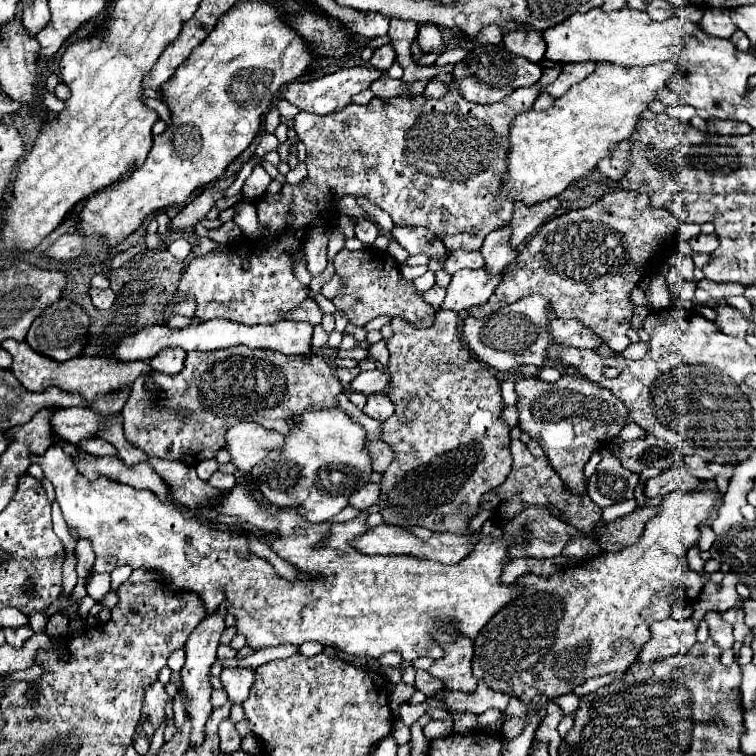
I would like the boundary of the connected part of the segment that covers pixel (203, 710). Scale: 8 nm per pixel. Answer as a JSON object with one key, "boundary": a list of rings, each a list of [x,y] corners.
{"boundary":[[[221,608],[221,612],[215,612],[213,616],[205,616],[205,620],[199,624],[197,630],[191,632],[187,644],[185,644],[185,652],[187,652],[187,660],[185,666],[181,670],[181,682],[183,682],[183,690],[189,698],[189,702],[185,704],[187,710],[187,718],[191,720],[191,738],[189,738],[189,748],[197,748],[201,746],[201,742],[205,740],[205,722],[211,716],[211,684],[209,684],[209,670],[215,662],[217,656],[217,646],[219,646],[219,638],[225,630],[225,608]]]}

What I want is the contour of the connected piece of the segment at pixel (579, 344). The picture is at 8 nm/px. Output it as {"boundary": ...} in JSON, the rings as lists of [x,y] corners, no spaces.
{"boundary":[[[551,320],[547,324],[549,336],[553,336],[553,344],[561,346],[575,346],[575,348],[597,348],[601,346],[601,338],[593,332],[589,332],[581,322],[577,320]]]}

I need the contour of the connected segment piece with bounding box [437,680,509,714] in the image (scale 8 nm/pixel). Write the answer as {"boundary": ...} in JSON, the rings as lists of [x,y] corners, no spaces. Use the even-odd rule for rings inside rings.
{"boundary":[[[479,680],[477,692],[473,692],[473,694],[441,690],[437,696],[445,698],[445,704],[449,708],[459,710],[459,712],[473,712],[473,714],[483,714],[489,708],[499,708],[501,712],[505,712],[507,702],[509,702],[507,694],[491,690],[483,680]]]}

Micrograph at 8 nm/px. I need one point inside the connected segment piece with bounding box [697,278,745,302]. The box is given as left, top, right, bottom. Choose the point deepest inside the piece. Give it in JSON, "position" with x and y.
{"position":[720,291]}

